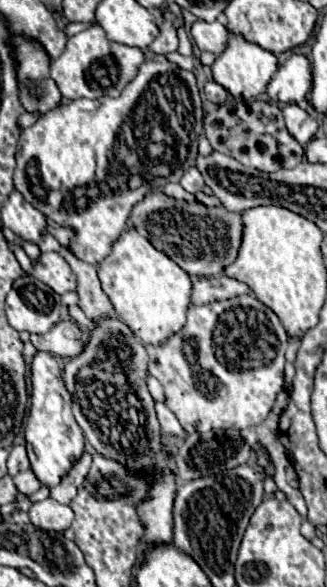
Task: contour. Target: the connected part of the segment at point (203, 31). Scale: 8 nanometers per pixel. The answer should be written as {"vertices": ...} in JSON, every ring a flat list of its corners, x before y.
{"vertices":[[198,20,192,26,192,38,194,38,194,44,200,50,208,50,208,52,214,52,218,56,226,48,228,30,218,20,216,22,202,22,202,20]]}

